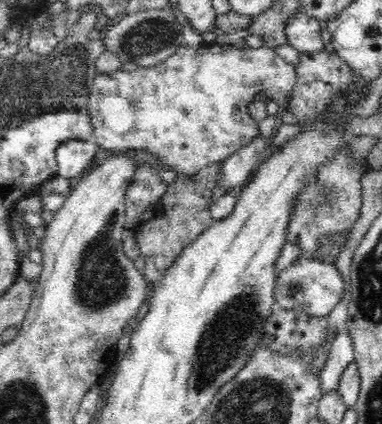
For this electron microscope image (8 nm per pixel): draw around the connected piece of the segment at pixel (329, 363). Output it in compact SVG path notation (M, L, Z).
M340 328L332 341L331 349L321 372L319 373L320 387L323 395L337 391L340 377L346 367L354 361L354 346L351 335L345 328Z

